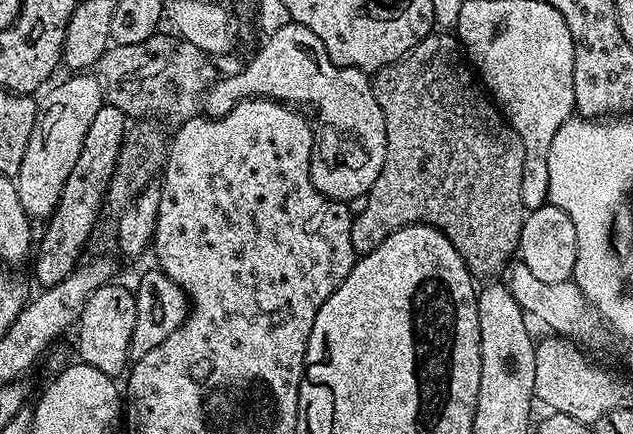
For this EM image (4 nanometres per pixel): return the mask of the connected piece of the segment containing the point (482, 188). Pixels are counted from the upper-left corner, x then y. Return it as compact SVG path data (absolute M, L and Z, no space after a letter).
M434 31L429 36L424 37L415 47L411 47L411 51L407 51L407 55L403 55L395 63L377 70L371 84L375 99L383 111L385 158L383 159L383 167L379 171L379 177L375 179L375 183L363 198L365 206L358 213L356 210L351 223L351 243L353 244L354 254L370 253L372 249L379 247L379 243L383 243L383 239L387 239L392 233L408 225L429 225L445 236L453 244L455 251L459 251L459 255L465 260L465 265L474 278L481 279L481 277L495 276L505 264L504 269L514 260L520 243L520 231L526 219L527 210L523 207L523 195L521 194L525 148L520 135L509 126L501 110L490 100L486 90L479 84L474 70L463 56L460 41L452 32Z

